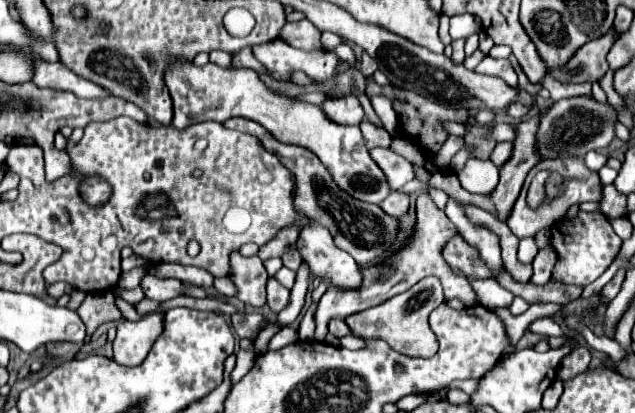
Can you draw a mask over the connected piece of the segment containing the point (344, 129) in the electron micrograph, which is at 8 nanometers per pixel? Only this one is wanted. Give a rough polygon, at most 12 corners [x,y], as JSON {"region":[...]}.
{"region":[[176,61],[172,127],[246,117],[302,145],[352,197],[388,179],[358,125],[268,89],[256,71]]}

